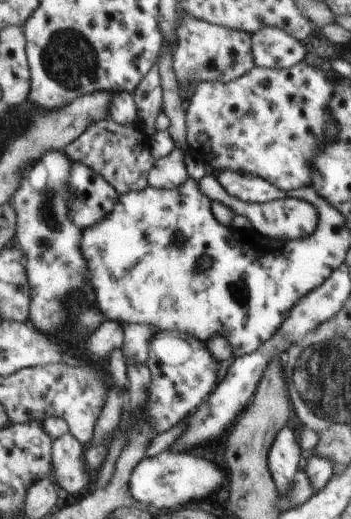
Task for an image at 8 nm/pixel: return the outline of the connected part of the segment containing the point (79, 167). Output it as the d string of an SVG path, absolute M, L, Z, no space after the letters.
M73 161L73 171L69 180L70 192L73 199L70 201L71 213L74 224L82 228L90 228L101 223L116 208L121 195L100 173L85 165L83 162Z

